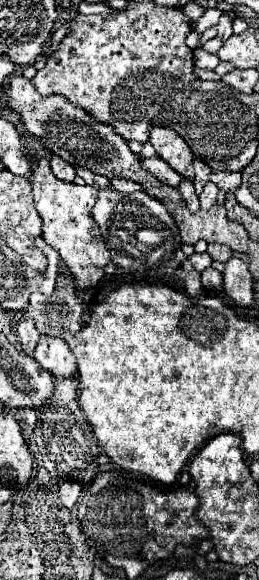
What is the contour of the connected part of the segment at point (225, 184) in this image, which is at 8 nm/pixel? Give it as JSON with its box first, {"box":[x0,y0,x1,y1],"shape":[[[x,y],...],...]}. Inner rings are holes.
{"box":[210,171,242,191],"shape":[[[212,171],[210,173],[210,181],[212,183],[216,183],[218,185],[218,189],[222,189],[222,191],[236,191],[238,189],[238,185],[242,183],[242,179],[240,179],[240,173],[232,173],[232,171]]]}

